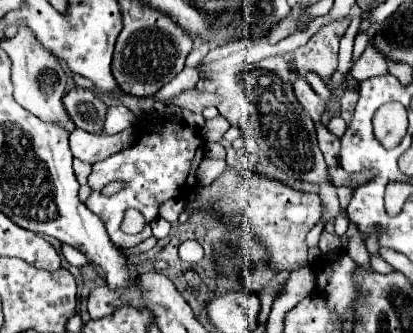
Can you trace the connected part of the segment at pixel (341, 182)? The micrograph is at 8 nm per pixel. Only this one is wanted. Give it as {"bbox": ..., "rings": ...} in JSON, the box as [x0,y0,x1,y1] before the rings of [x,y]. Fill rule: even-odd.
{"bbox":[329,164,347,186],"rings":[[[339,164],[331,166],[331,168],[329,168],[329,174],[331,174],[331,182],[333,182],[335,186],[347,186],[347,172],[345,172]]]}

